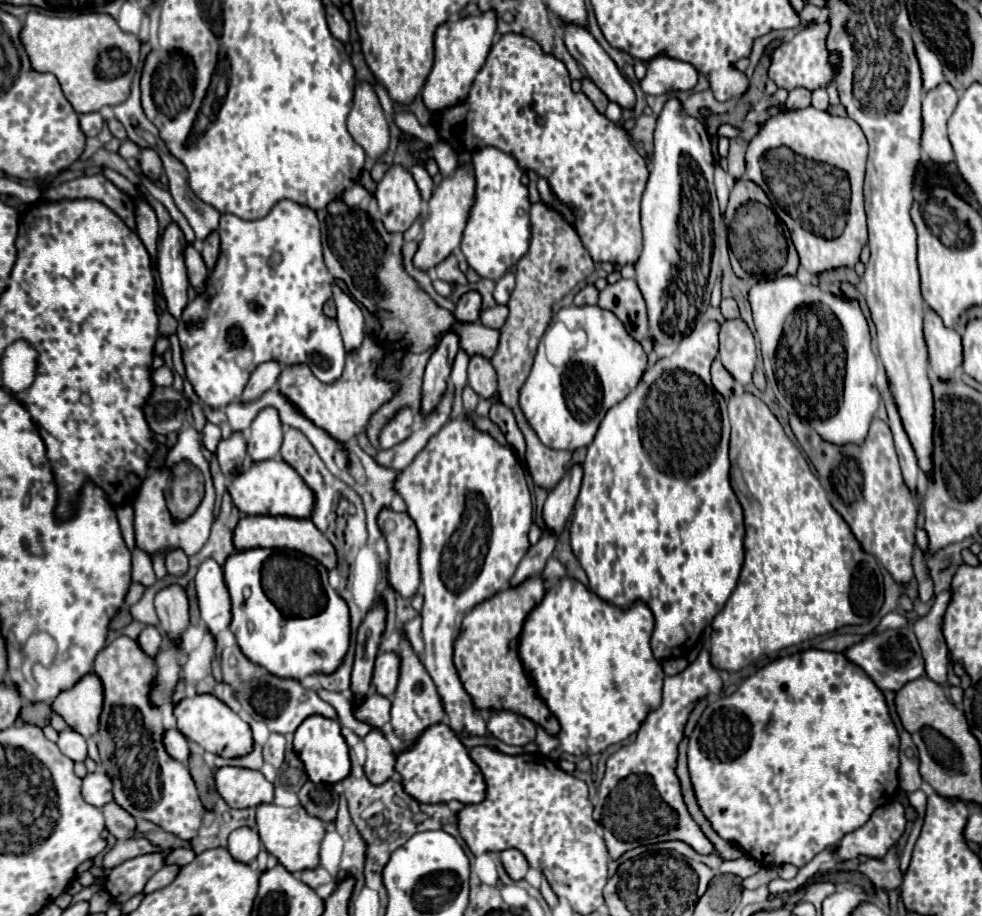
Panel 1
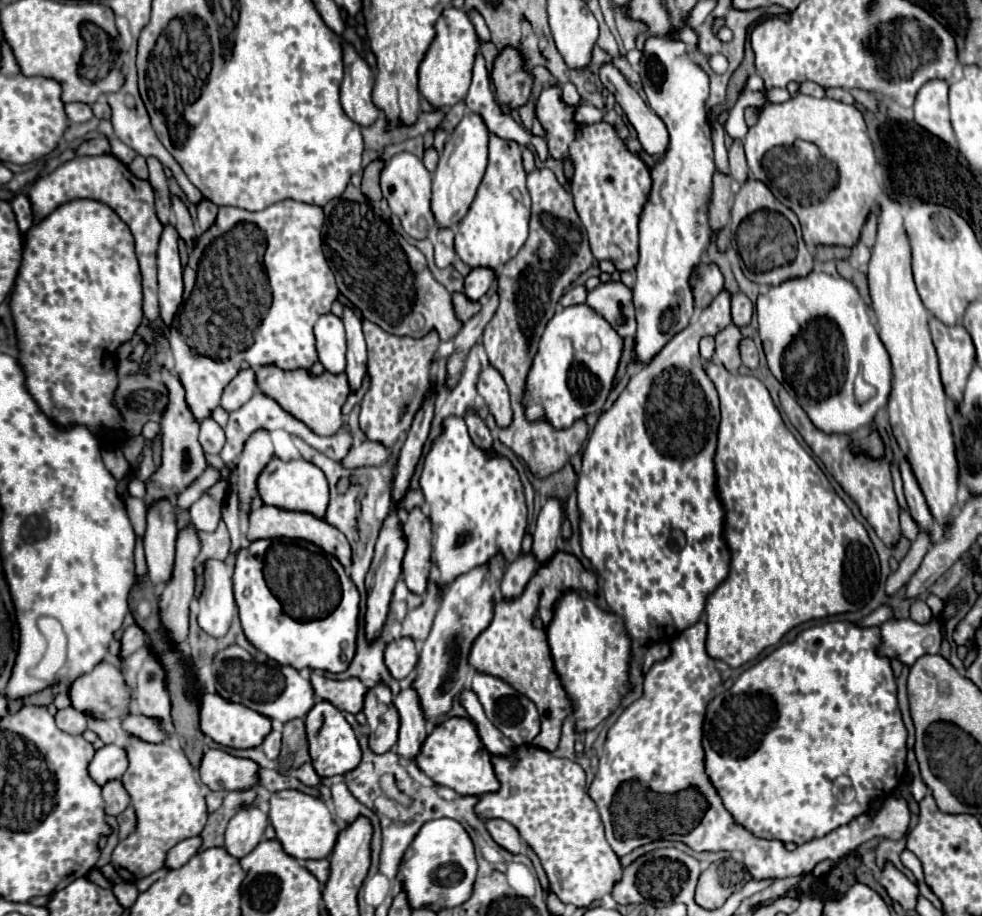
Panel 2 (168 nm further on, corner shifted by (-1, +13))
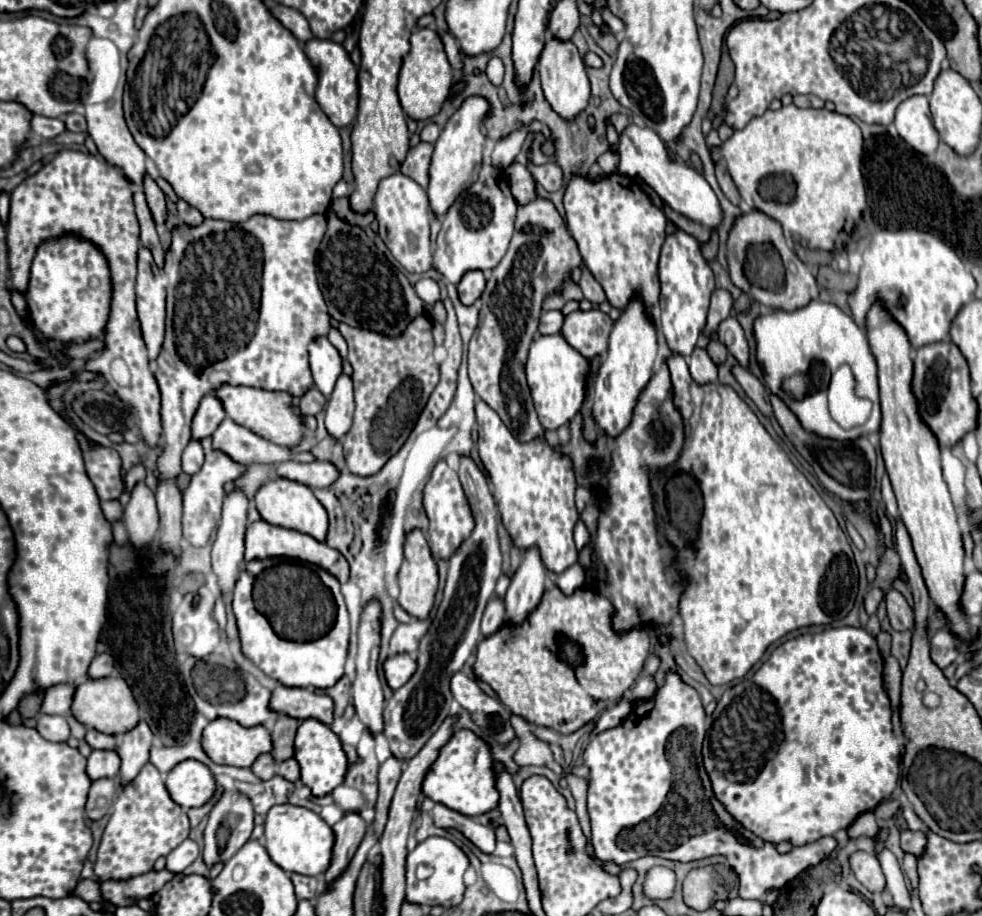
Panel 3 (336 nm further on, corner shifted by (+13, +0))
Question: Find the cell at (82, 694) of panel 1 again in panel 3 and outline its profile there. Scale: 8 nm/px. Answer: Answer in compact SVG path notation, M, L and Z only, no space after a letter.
M117 674L115 676L107 676L107 678L99 678L99 680L87 678L83 684L79 684L75 688L71 714L83 726L95 728L95 730L99 730L103 734L127 732L139 720L139 712L137 712L137 704L133 700L133 694L129 692L129 686L125 684L125 680L121 680L121 676L117 676Z

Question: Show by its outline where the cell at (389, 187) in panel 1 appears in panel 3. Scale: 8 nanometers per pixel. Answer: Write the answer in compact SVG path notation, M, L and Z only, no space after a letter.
M397 172L379 182L379 188L373 196L373 212L379 222L379 236L383 238L385 246L391 250L395 260L407 272L425 272L431 268L431 242L429 242L429 200L427 192L409 176Z

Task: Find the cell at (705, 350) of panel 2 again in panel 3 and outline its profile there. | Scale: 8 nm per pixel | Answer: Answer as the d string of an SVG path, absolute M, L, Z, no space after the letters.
M677 230L675 234L665 238L665 244L661 248L661 260L659 260L659 276L661 276L661 316L659 326L661 334L665 336L669 348L673 354L679 356L691 356L701 328L705 326L705 316L709 308L709 298L715 288L713 272L707 266L705 258L701 256L699 242L685 234L683 230Z

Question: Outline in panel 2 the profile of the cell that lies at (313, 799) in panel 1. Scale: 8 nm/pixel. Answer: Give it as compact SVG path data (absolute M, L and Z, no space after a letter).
M303 763L299 769L293 771L293 775L297 775L305 785L311 785L311 787L317 787L321 783L321 777L315 773L311 763Z

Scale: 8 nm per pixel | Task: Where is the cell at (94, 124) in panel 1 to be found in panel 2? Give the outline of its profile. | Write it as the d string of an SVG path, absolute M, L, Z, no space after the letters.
M65 103L65 115L71 123L85 123L93 117L91 107L85 103Z

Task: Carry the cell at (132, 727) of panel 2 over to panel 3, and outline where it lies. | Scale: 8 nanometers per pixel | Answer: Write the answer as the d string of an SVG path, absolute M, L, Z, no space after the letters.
M93 728L87 730L87 744L91 748L99 748L99 750L115 750L117 748L117 742L115 742L115 736L109 736L109 734L103 734L103 732L97 732Z

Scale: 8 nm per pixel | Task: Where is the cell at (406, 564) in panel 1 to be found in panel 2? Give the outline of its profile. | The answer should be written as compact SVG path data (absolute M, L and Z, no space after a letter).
M417 507L409 513L407 523L403 525L403 533L407 539L407 551L403 559L403 579L411 593L423 595L429 581L431 571L431 521Z

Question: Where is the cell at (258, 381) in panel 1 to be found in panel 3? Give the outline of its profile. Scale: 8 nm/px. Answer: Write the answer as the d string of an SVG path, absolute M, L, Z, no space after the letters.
M207 394L199 404L197 416L193 418L193 438L203 440L205 436L211 436L225 416L227 412L223 408L223 402L215 394Z

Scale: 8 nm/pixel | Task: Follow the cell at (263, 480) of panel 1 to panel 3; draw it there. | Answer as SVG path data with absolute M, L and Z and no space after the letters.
M287 478L269 480L257 490L255 506L257 506L257 512L261 514L261 518L269 524L299 530L303 534L313 536L315 540L321 540L321 542L327 536L327 512L325 512L323 504L311 492L311 488L305 484L297 484L297 482L287 480Z

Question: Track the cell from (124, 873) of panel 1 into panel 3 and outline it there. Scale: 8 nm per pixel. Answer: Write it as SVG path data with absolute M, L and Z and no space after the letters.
M147 762L129 784L123 784L117 790L111 818L109 818L109 824L103 832L103 840L99 846L99 854L97 854L97 862L95 862L95 876L97 876L97 880L131 880L135 876L143 876L153 870L153 864L157 858L167 856L187 836L189 836L189 818L187 818L185 810L167 792L159 770L151 762Z

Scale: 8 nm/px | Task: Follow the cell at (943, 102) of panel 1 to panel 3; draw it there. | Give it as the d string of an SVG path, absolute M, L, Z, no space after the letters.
M911 96L901 102L895 114L895 128L899 136L921 154L933 154L939 146L927 96Z

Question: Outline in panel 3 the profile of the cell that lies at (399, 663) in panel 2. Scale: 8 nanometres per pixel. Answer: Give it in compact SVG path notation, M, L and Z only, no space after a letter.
M395 654L389 656L383 664L383 672L385 672L385 680L389 684L391 690L401 688L415 672L415 660L409 654Z

